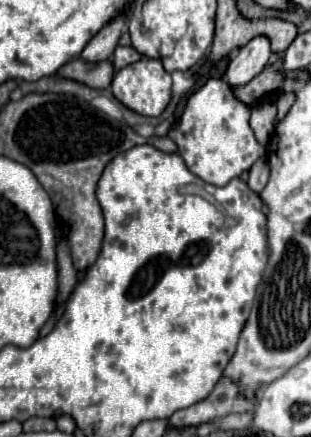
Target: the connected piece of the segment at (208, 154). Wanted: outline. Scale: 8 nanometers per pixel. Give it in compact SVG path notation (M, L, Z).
M208 79L206 85L202 85L196 93L190 95L186 109L182 113L180 125L170 131L170 137L176 141L180 155L184 157L188 169L194 175L198 175L200 179L212 185L226 185L230 179L240 177L242 171L248 171L264 155L264 147L256 141L248 121L250 121L250 107L234 97L230 85L222 79Z

